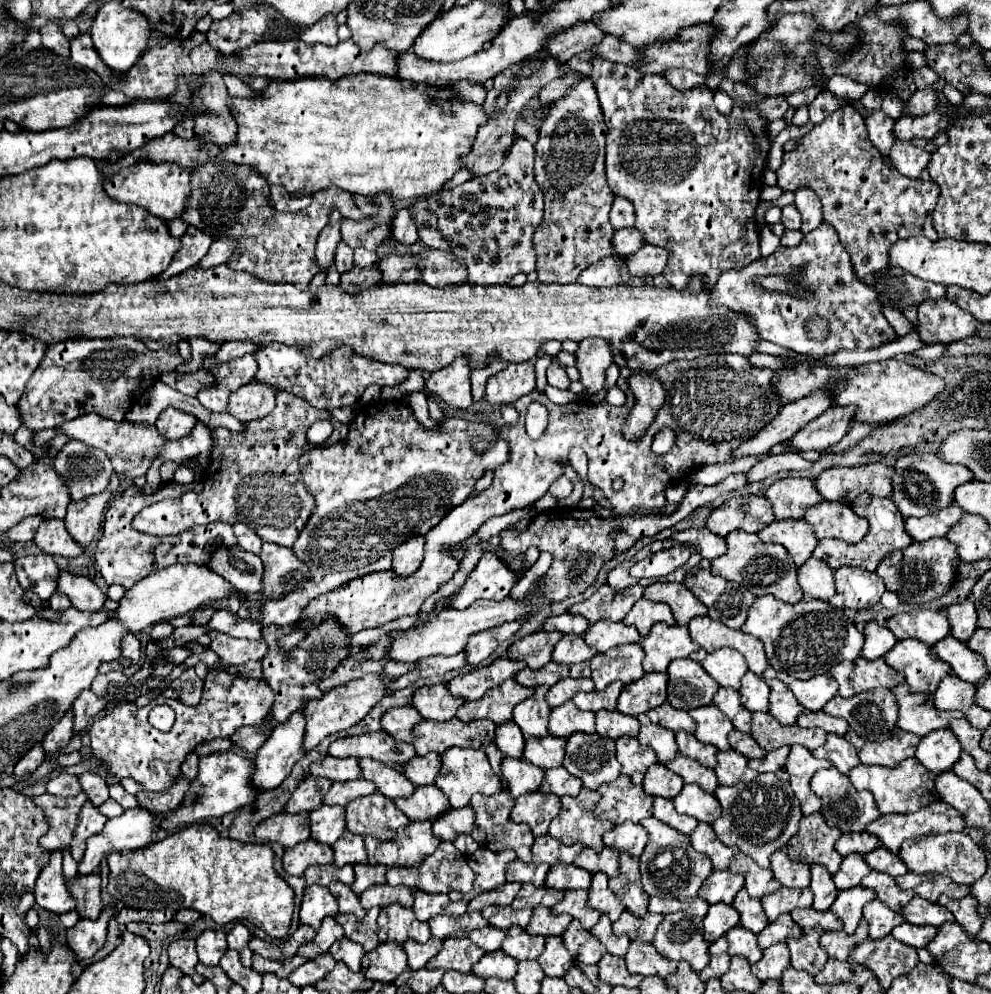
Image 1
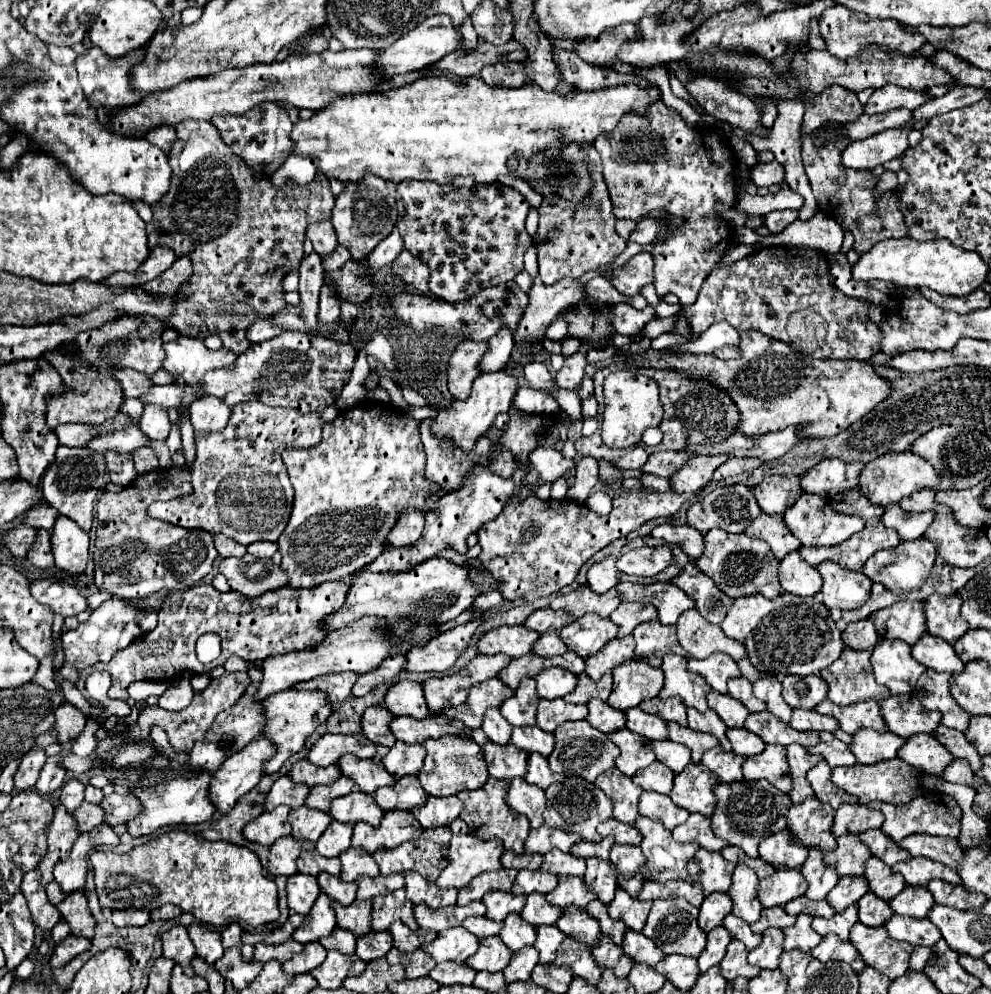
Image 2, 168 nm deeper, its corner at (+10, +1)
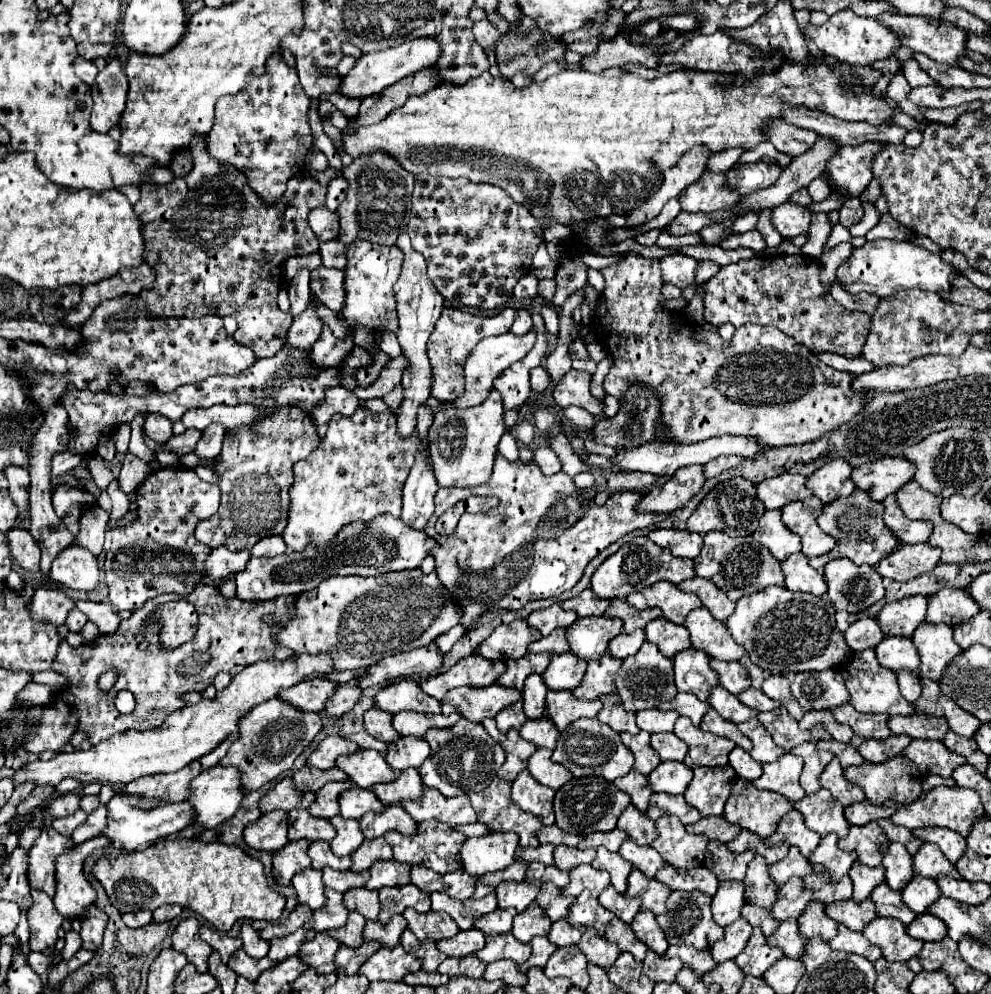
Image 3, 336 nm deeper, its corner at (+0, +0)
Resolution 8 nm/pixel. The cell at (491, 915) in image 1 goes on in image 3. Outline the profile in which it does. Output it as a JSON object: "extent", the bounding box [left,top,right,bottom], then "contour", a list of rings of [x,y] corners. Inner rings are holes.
{"extent":[496,881,540,913],"contour":[[[504,881],[496,887],[496,895],[498,895],[498,907],[500,909],[516,909],[518,913],[522,913],[540,893],[540,881]]]}

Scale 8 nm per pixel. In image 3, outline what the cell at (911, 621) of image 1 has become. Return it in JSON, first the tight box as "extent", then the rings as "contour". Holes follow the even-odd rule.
{"extent":[876,597,928,637],"contour":[[[904,597],[884,605],[876,619],[886,635],[912,637],[916,627],[926,617],[926,607],[928,607],[926,597]]]}

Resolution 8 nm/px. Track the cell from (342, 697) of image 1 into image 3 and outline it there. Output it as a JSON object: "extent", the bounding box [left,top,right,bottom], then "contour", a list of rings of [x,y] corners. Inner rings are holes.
{"extent":[222,699,322,791],"contour":[[[268,699],[260,703],[260,707],[254,707],[244,715],[244,721],[240,721],[240,739],[228,749],[228,755],[224,757],[222,765],[236,765],[246,777],[246,791],[260,789],[268,781],[278,779],[284,771],[292,769],[294,759],[312,743],[312,739],[322,729],[322,715],[320,713],[308,713],[292,707],[290,703],[282,699]]]}

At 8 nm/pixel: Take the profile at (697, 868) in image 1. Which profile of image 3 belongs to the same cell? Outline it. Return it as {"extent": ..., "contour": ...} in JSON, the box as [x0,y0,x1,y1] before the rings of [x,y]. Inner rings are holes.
{"extent":[650,815,708,867],"contour":[[[664,815],[656,821],[658,839],[650,843],[666,865],[672,867],[700,867],[704,863],[708,837],[706,835],[690,835],[684,825],[676,819],[676,815]]]}

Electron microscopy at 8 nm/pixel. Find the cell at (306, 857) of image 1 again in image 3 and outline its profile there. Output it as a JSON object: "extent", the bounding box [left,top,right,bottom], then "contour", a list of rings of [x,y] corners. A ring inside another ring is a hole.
{"extent":[272,839,310,885],"contour":[[[306,839],[290,841],[286,847],[282,847],[274,853],[272,875],[280,885],[290,885],[292,877],[298,871],[304,871],[310,867],[310,857],[306,853],[308,845],[310,845],[310,841],[306,841]]]}

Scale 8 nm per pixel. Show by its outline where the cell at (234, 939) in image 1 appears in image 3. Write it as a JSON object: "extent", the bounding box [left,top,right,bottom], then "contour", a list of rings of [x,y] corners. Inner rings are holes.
{"extent":[240,923,268,959],"contour":[[[244,923],[242,929],[240,929],[240,939],[242,939],[242,949],[254,957],[254,959],[260,959],[268,953],[268,941],[260,939],[258,931],[252,929],[250,923]]]}

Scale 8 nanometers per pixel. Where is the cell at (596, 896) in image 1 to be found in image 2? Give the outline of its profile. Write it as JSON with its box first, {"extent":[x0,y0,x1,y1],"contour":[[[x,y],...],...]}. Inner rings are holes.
{"extent":[584,858,616,904],"contour":[[[586,858],[586,874],[584,882],[590,890],[598,894],[598,898],[604,904],[610,904],[616,892],[616,874],[614,874],[614,864],[602,858]]]}

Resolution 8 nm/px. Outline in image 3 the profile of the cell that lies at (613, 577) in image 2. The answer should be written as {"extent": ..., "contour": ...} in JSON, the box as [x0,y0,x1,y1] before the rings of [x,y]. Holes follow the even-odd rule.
{"extent":[590,537,696,599],"contour":[[[636,537],[626,541],[614,555],[610,555],[592,575],[590,589],[604,599],[626,599],[628,593],[640,591],[642,587],[650,587],[656,581],[672,581],[674,585],[696,577],[694,561],[672,557],[668,549],[658,547],[648,537]]]}

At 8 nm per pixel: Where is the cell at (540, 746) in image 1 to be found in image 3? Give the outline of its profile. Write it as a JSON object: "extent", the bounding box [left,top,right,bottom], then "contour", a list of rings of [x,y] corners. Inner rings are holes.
{"extent":[518,717,560,751],"contour":[[[542,717],[538,721],[526,721],[518,731],[520,731],[522,739],[534,743],[536,747],[546,747],[552,751],[556,749],[556,739],[560,735],[556,725],[546,717]]]}

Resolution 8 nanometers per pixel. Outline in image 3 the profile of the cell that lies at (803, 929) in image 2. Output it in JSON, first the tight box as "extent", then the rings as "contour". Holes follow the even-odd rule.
{"extent":[798,901,838,941],"contour":[[[810,901],[810,905],[806,907],[806,913],[800,915],[798,927],[800,927],[800,935],[804,939],[820,937],[822,941],[830,941],[836,935],[836,931],[838,931],[836,923],[832,923],[832,919],[826,917],[824,905],[822,903],[814,903],[814,901]]]}

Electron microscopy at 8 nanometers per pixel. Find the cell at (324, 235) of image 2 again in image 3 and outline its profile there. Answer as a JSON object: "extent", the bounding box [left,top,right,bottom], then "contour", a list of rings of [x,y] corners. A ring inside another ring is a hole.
{"extent":[310,207,340,241],"contour":[[[318,207],[310,217],[310,227],[314,231],[314,235],[318,237],[318,241],[330,241],[330,239],[338,239],[340,229],[338,229],[338,219],[336,219],[336,211],[330,211],[328,207]]]}

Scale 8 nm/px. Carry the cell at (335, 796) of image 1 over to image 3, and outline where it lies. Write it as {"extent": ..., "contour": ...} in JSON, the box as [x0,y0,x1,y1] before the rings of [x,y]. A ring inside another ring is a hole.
{"extent":[308,781,352,819],"contour":[[[344,781],[344,783],[326,783],[318,793],[316,793],[316,801],[308,807],[308,811],[314,817],[324,817],[330,819],[334,815],[338,815],[338,797],[342,791],[350,789],[352,783]]]}

